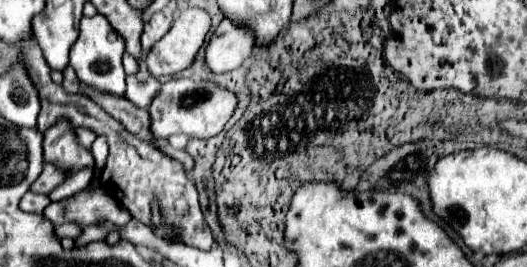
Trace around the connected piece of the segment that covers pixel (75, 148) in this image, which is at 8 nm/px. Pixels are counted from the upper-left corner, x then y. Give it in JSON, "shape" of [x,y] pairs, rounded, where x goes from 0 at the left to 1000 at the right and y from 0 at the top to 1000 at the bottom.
{"shape":[[[110,453],[83,498],[83,603],[102,610],[121,648],[178,625],[178,588],[171,581],[171,566],[144,536],[140,491],[129,453]]]}

